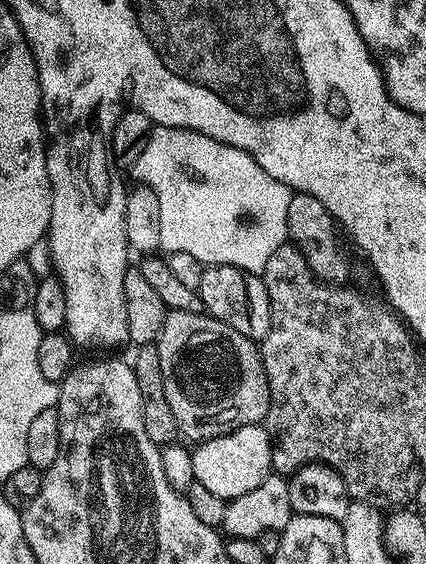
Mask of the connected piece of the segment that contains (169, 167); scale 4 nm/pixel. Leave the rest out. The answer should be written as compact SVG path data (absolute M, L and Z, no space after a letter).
M155 127L150 133L148 142L144 146L144 154L136 158L132 169L132 175L135 176L139 185L151 188L156 194L156 202L160 202L160 242L162 248L167 253L179 252L180 254L192 254L203 266L211 264L223 264L224 266L236 266L245 272L260 274L264 266L268 266L268 258L272 258L274 253L281 244L287 243L288 240L288 202L291 198L291 190L284 186L284 182L276 182L264 166L260 166L244 150L236 146L228 146L224 142L216 142L216 138L208 138L199 132L193 132L187 128L164 128Z

